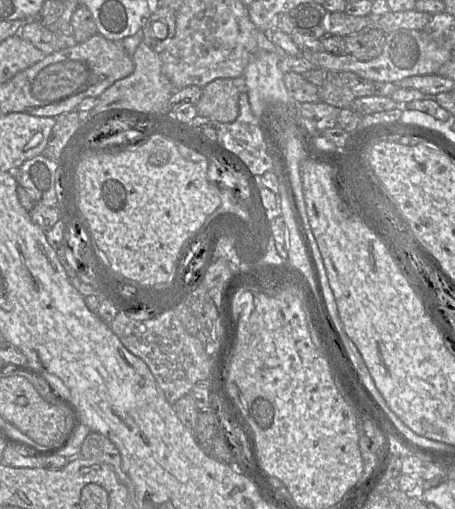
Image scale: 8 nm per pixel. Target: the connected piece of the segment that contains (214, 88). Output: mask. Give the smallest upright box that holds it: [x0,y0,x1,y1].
[197,78,241,123]

